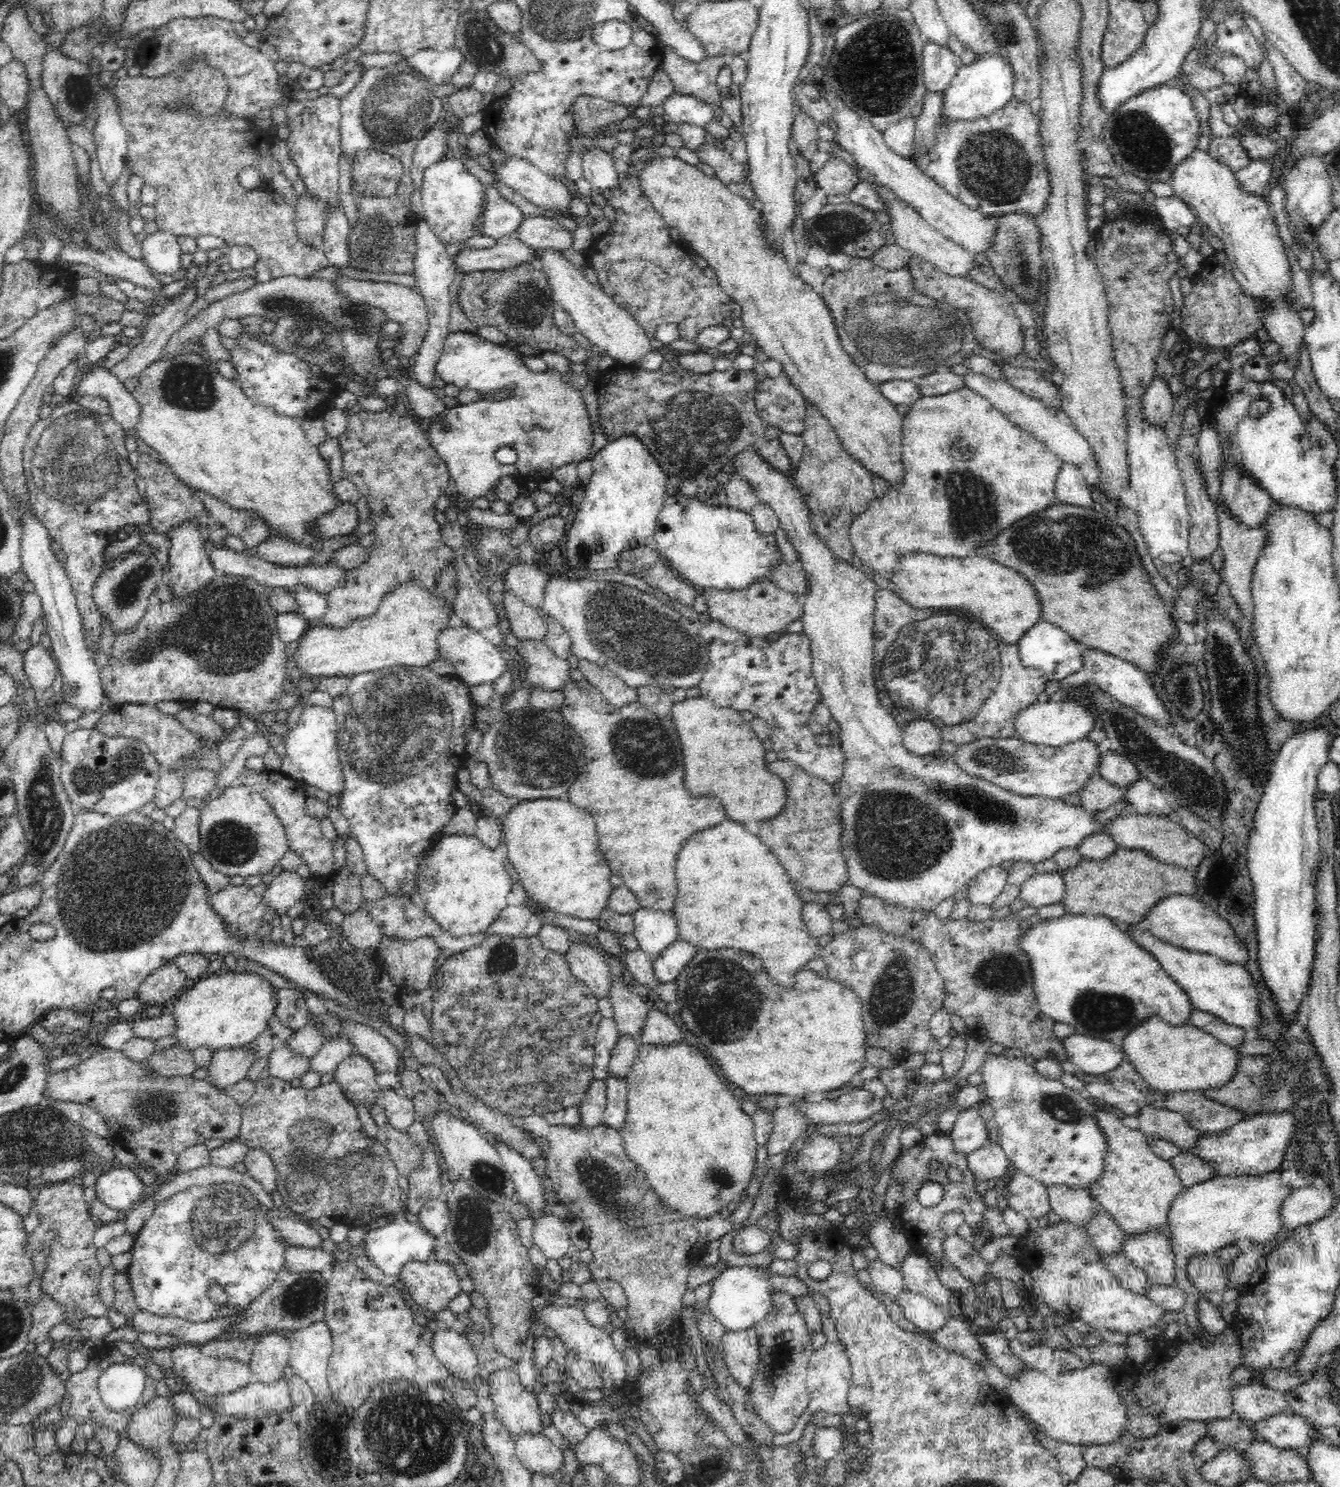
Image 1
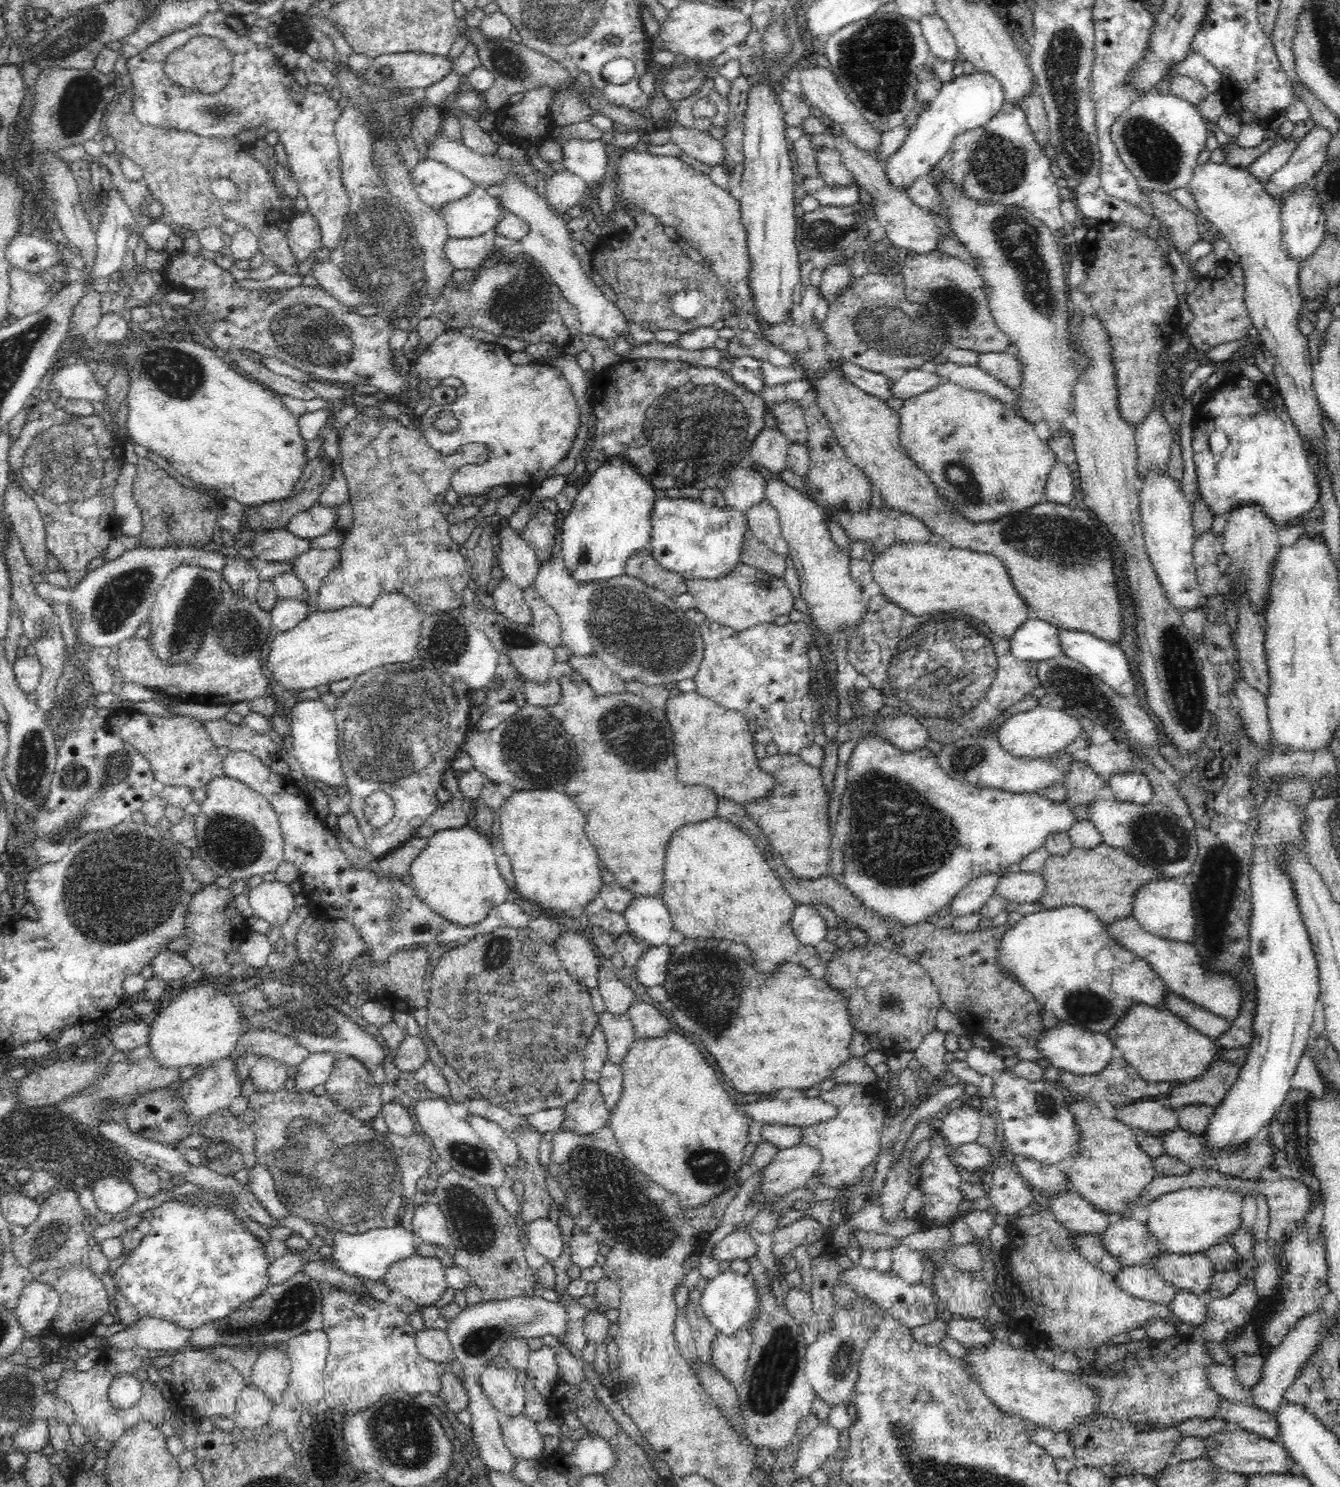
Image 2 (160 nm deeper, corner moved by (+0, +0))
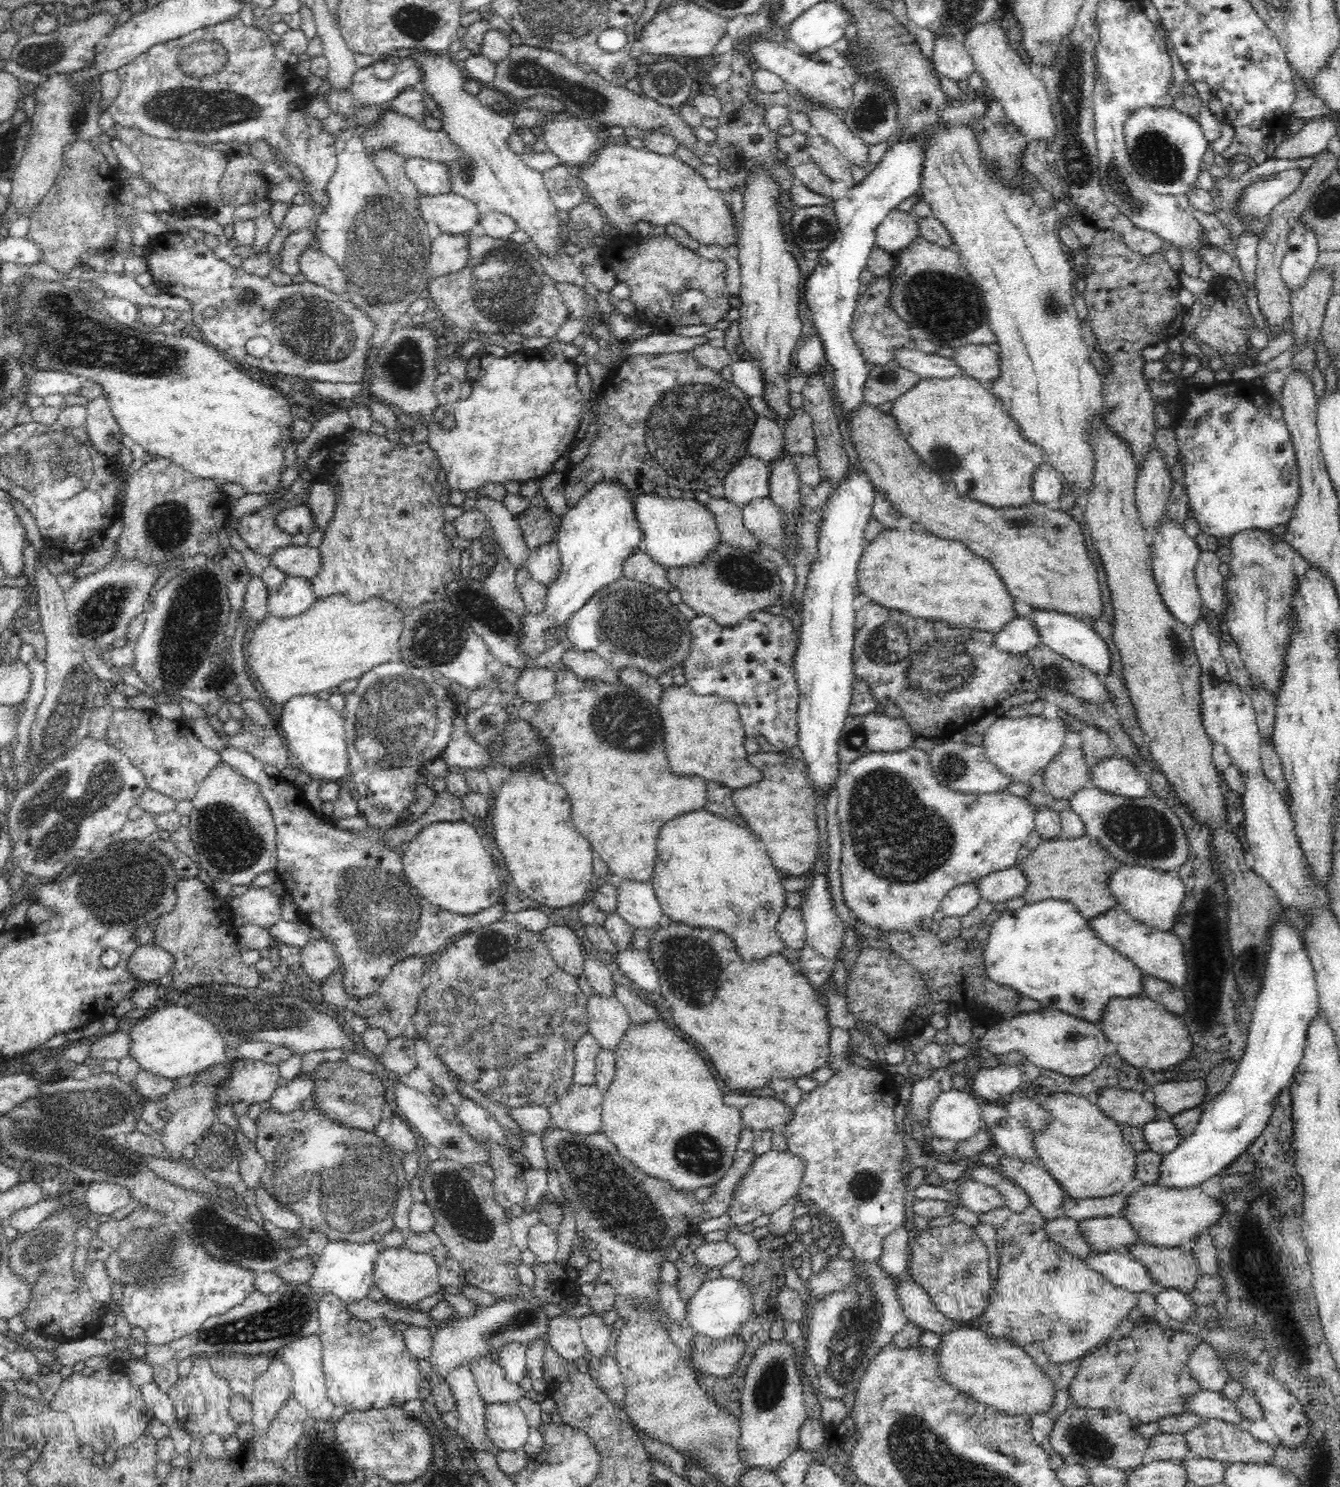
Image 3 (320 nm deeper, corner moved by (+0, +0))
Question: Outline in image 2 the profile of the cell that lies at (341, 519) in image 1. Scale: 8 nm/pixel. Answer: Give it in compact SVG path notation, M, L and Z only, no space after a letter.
M317 503L292 517L287 529L296 537L312 540L336 529L337 516L336 509Z

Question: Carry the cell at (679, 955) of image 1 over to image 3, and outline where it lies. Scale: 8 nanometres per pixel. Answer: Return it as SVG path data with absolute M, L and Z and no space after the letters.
M629 948L620 951L610 962L618 965L633 988L642 988L647 993L660 991L658 969L654 965L652 955L646 949Z

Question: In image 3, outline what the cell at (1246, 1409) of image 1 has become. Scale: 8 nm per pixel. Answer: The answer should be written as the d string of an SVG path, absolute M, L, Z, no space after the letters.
M1200 1343L1187 1358L1191 1374L1204 1390L1219 1393L1230 1380L1225 1364L1217 1357L1217 1351L1208 1343Z

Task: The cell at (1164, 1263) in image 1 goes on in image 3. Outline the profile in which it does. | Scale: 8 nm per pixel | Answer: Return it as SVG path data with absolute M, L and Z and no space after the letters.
M1092 1217L1079 1221L1080 1235L1096 1253L1121 1251L1126 1254L1139 1240L1125 1217Z

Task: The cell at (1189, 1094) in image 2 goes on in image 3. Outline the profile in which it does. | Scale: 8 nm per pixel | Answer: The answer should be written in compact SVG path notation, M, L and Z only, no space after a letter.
M1207 1078L1160 1082L1151 1091L1154 1094L1153 1105L1168 1117L1190 1110L1209 1097Z

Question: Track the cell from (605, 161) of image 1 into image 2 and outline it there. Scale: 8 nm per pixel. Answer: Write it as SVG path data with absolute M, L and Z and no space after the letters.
M570 138L563 142L561 154L565 169L583 178L588 185L602 181L608 156L601 140Z

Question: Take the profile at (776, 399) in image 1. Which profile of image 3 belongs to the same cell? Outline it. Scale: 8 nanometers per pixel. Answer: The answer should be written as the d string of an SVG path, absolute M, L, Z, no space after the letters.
M793 409L781 427L787 452L802 456L815 454L816 437L814 437L812 417L805 410Z

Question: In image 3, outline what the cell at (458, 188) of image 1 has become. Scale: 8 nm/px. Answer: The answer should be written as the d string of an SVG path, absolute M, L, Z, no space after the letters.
M409 158L406 159L404 170L420 193L431 197L432 195L451 192L450 170L440 161Z

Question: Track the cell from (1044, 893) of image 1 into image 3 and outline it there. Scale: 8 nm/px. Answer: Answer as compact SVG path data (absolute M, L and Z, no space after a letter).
M1015 866L987 874L975 883L981 898L994 904L1014 896L1023 896L1024 889L1028 886L1025 874Z

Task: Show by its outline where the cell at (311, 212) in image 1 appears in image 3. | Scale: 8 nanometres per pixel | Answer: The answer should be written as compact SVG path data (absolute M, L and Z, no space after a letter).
M308 227L302 230L292 231L282 241L279 250L278 270L294 277L300 272L300 256L306 250L316 247L315 233Z

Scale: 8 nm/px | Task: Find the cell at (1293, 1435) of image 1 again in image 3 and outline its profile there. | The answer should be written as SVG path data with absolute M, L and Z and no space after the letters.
M1203 1388L1187 1398L1187 1410L1204 1419L1218 1419L1234 1425L1243 1422L1242 1415L1236 1410L1233 1401L1220 1393Z

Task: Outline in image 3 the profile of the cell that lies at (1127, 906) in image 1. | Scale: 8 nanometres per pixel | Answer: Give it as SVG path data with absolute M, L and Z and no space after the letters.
M1086 834L1078 838L1060 836L1055 841L1044 841L1034 853L1028 854L1018 862L1018 868L1027 878L1028 886L1024 889L1023 897L1028 904L1034 905L1052 899L1070 902L1088 922L1118 906L1110 891L1110 876L1122 866L1123 863L1118 858L1114 858L1096 839Z

